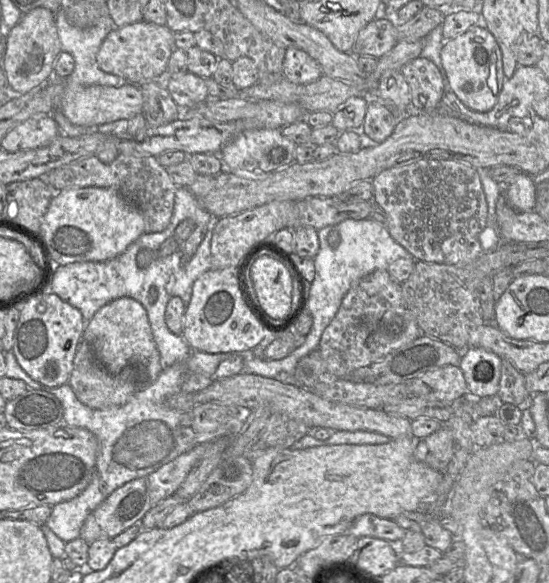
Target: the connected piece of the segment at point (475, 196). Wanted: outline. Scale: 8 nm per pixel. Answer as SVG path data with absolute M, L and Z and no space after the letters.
M420 159L416 162L408 163L403 166L386 169L376 175L372 179L372 183L374 189L373 201L386 212L388 217L387 229L391 237L398 244L404 247L415 261L464 266L473 262L484 252L479 241L479 235L487 227L488 206L479 173L472 166L454 160Z

